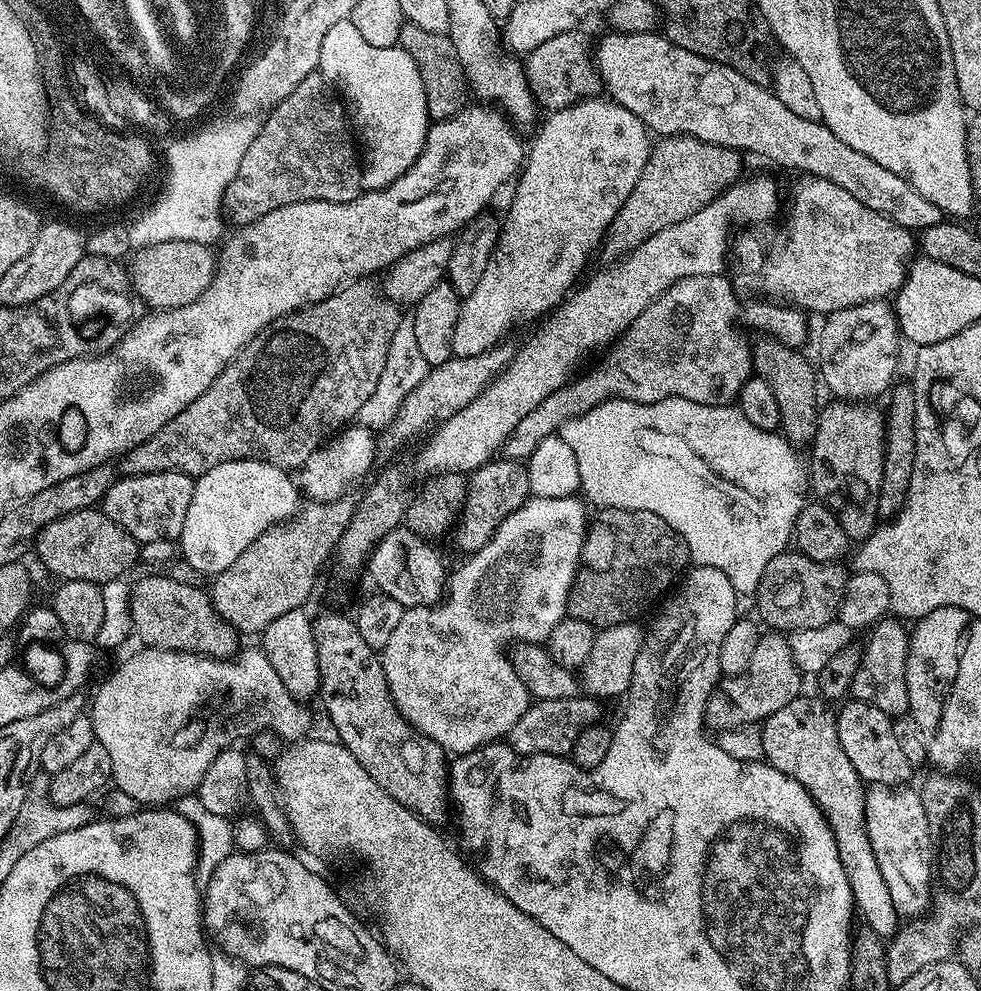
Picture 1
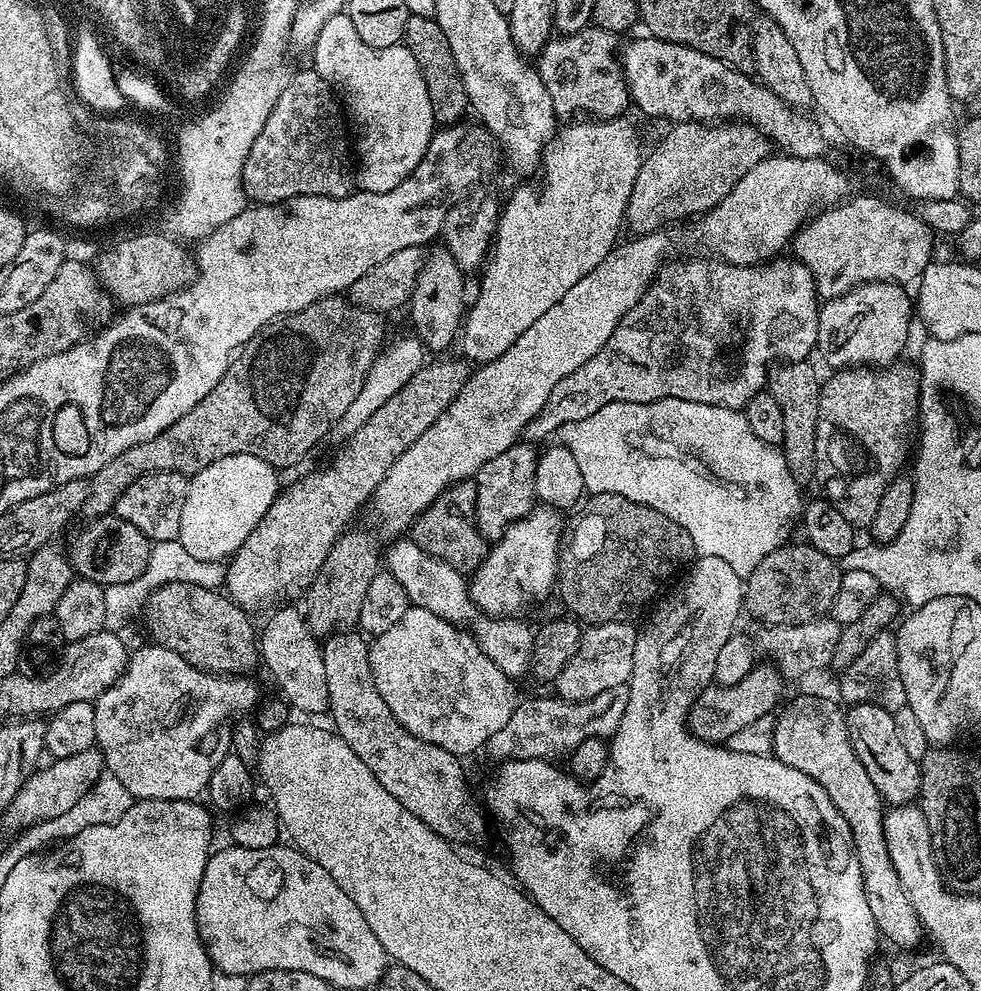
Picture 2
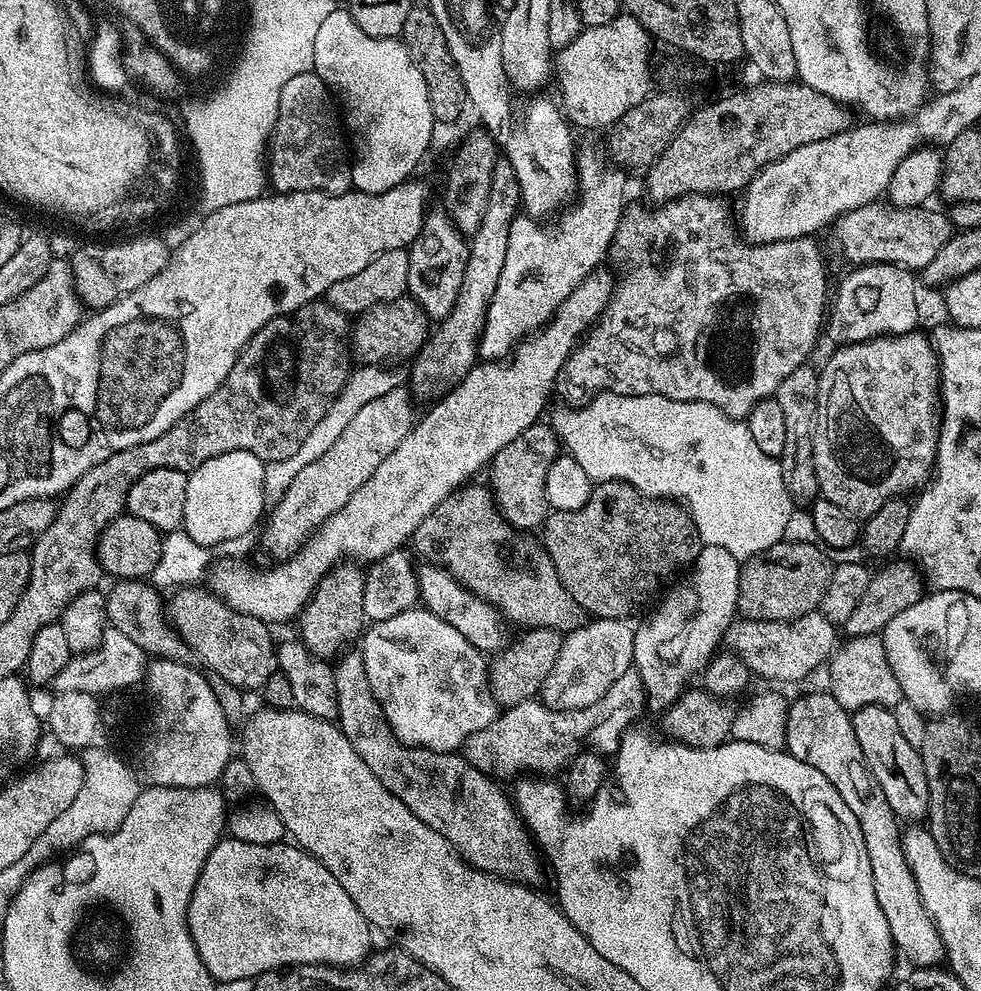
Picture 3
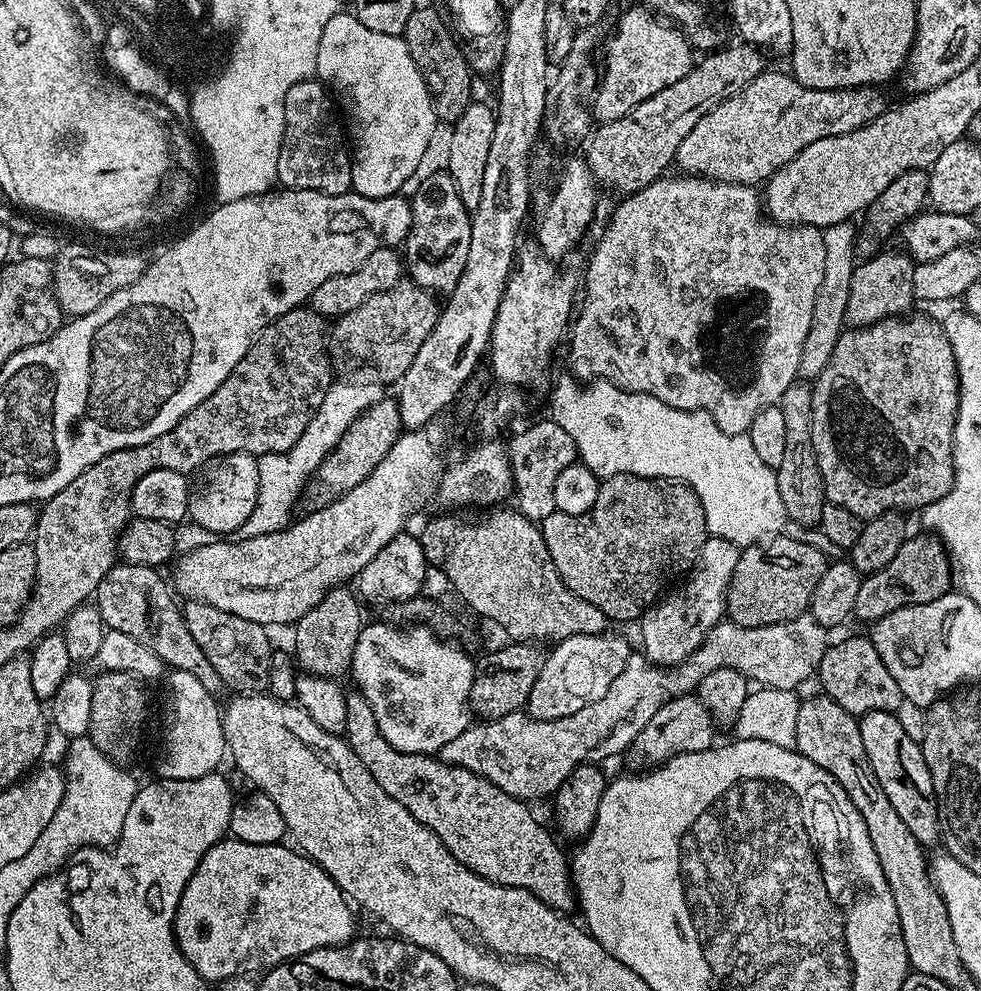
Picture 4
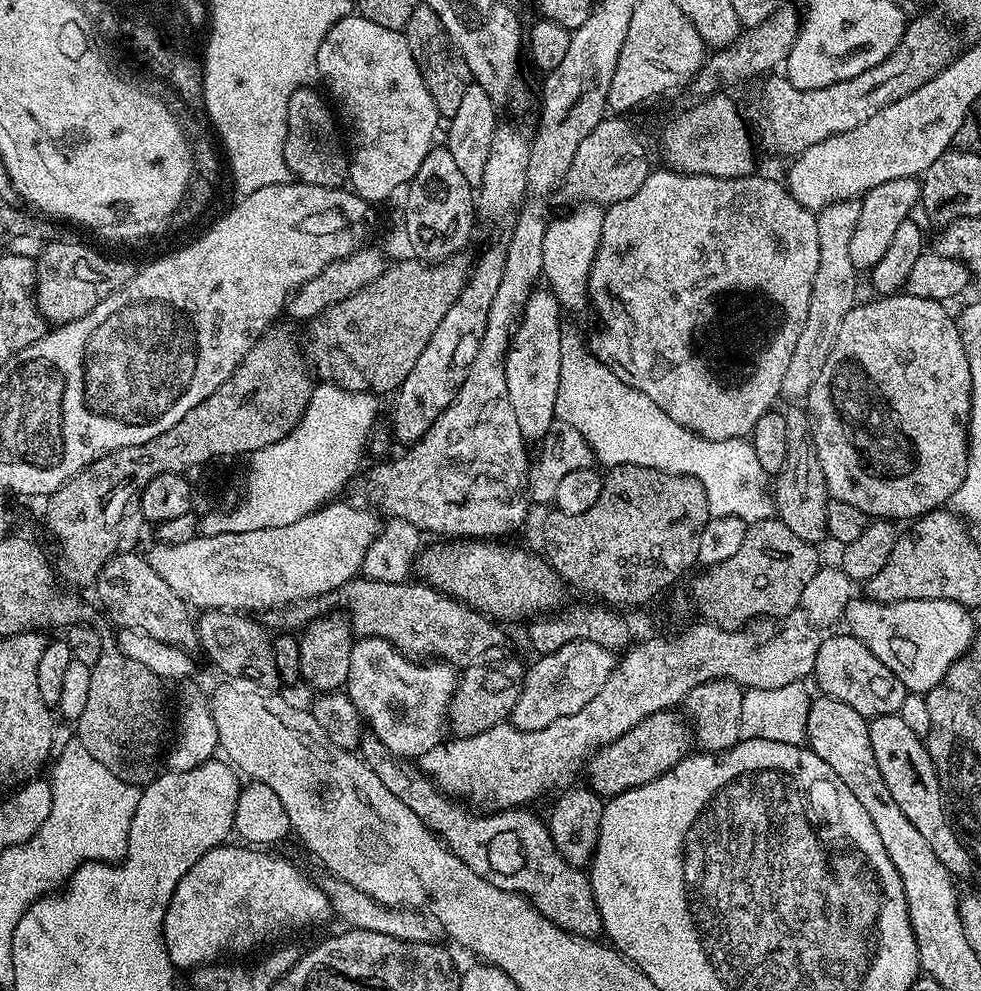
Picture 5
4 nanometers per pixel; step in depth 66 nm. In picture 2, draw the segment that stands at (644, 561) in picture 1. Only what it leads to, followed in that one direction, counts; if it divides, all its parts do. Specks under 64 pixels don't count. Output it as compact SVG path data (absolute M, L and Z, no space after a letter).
M618 494L589 495L587 500L583 505L584 513L577 518L573 528L571 525L567 529L566 539L560 549L558 596L560 592L561 602L573 612L569 613L581 625L591 626L624 620L647 600L655 601L656 591L676 571L679 573L685 566L691 565L697 550L690 534L686 534L686 530L682 530L678 522L666 518L666 514L650 506L630 502L630 498L622 498Z

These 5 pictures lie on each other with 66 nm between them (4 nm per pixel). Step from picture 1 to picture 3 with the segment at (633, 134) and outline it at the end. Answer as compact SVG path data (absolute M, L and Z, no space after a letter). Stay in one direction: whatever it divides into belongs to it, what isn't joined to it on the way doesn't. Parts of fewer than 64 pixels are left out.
M583 147L577 151L578 191L574 203L563 213L565 216L557 222L556 228L543 228L539 219L527 214L518 214L514 222L510 222L506 262L502 262L498 290L494 290L494 298L490 298L480 335L478 356L481 361L503 360L520 341L539 332L551 320L558 306L562 306L572 291L603 265L600 263L604 256L606 260L609 255L612 239L626 207L626 172L619 166L608 168L609 157L600 152Z

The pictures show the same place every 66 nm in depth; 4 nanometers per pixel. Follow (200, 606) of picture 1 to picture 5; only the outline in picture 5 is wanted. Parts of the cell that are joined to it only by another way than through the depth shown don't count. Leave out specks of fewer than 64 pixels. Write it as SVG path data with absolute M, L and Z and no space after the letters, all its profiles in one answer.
M210 608L199 613L200 620L195 621L196 634L199 640L199 651L208 655L208 660L220 672L225 672L225 677L235 678L237 681L249 680L249 685L259 686L264 690L276 690L281 687L278 669L274 662L274 650L269 629L263 623L252 624L253 617L239 612L229 612L223 608Z

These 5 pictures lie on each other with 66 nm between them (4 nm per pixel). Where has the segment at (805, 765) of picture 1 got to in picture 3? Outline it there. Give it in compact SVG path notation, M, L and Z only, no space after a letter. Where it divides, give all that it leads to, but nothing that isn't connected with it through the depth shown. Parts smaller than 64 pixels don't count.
M823 691L808 692L789 703L784 748L794 758L822 770L830 786L842 794L842 802L854 812L866 844L870 874L874 876L874 894L878 894L878 906L882 906L882 914L886 914L886 922L890 922L892 943L899 955L901 952L916 968L935 968L945 959L944 943L918 894L914 874L904 857L901 821L894 810L890 810L882 786L874 782L864 765L862 746L858 746L858 738L854 738L849 709L843 708L831 691Z

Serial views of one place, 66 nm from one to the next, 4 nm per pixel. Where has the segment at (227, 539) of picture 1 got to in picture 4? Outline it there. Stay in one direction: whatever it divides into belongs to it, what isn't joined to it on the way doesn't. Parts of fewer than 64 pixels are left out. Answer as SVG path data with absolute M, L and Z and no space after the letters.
M248 453L219 456L209 461L201 471L202 478L189 497L189 517L204 530L224 536L239 531L257 504L257 459Z

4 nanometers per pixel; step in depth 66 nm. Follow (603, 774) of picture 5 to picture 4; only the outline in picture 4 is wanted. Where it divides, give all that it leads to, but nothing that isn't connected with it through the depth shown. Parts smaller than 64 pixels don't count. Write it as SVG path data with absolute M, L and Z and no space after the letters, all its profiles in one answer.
M685 694L682 696L673 696L670 702L666 702L642 726L638 738L632 743L630 756L633 756L640 766L659 766L665 760L682 754L694 754L695 752L704 752L706 749L713 747L718 731L717 725L712 719L712 715L706 710L706 706L700 700L699 695Z

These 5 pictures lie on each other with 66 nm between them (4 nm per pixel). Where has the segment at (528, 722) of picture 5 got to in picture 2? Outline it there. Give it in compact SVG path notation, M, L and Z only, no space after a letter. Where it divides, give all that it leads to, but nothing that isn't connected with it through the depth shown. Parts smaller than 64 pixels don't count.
M624 620L585 627L574 658L566 662L566 666L554 681L554 687L560 691L557 692L559 699L589 700L611 688L625 687L632 677L637 635L637 629L632 629Z

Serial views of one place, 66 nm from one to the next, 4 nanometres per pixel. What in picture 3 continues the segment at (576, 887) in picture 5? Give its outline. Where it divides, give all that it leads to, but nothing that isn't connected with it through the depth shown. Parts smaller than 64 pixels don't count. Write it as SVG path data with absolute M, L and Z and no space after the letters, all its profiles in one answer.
M348 650L335 661L334 664L334 686L338 690L338 714L336 720L339 723L342 734L358 750L358 758L370 766L370 771L374 773L374 778L414 814L430 830L442 834L446 842L461 858L468 861L474 868L481 868L484 872L489 872L491 876L498 876L517 884L536 886L540 879L545 879L546 872L542 867L541 857L534 847L534 841L528 834L528 829L524 827L524 822L516 812L516 805L499 788L497 781L493 777L487 776L485 772L479 772L473 764L462 754L456 752L435 752L425 748L411 748L409 744L403 744L390 730L386 718L382 714L382 706L374 698L370 690L370 684L366 678L364 663L359 651Z

